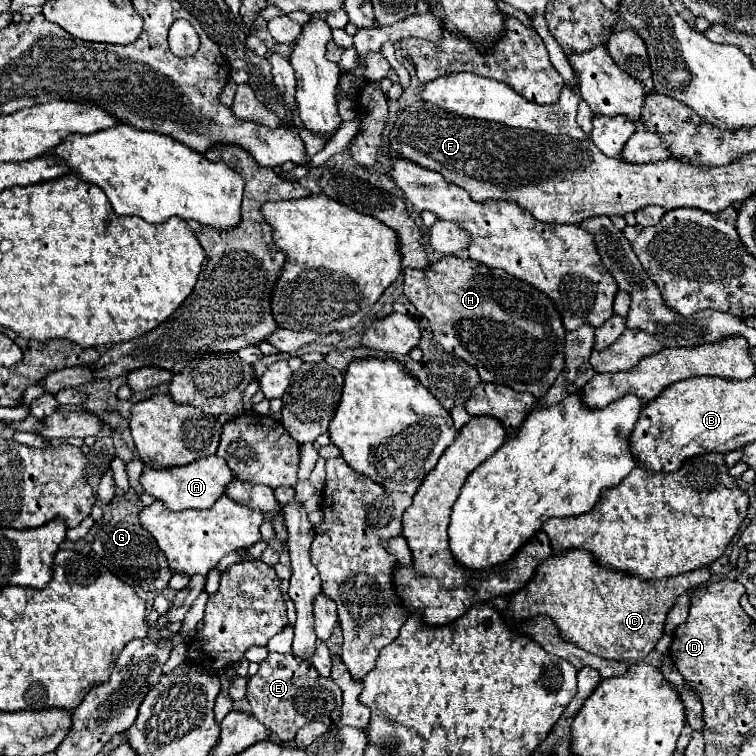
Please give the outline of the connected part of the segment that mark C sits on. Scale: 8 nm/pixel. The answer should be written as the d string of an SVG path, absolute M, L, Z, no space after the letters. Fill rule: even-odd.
M572 548L548 556L536 568L534 578L520 592L512 594L510 616L514 620L526 620L536 614L550 616L560 632L586 652L632 664L646 658L656 646L664 632L666 614L676 598L688 588L706 584L708 578L710 568L702 566L672 578L642 580L598 564L588 550Z

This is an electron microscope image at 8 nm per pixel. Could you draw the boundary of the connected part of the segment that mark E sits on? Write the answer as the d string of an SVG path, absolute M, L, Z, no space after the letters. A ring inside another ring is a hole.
M270 652L266 660L260 662L260 668L254 676L248 678L246 700L252 706L252 714L282 742L292 742L296 732L314 720L324 722L326 726L336 726L340 708L342 708L342 690L332 678L322 678L308 666L306 660L292 654Z

